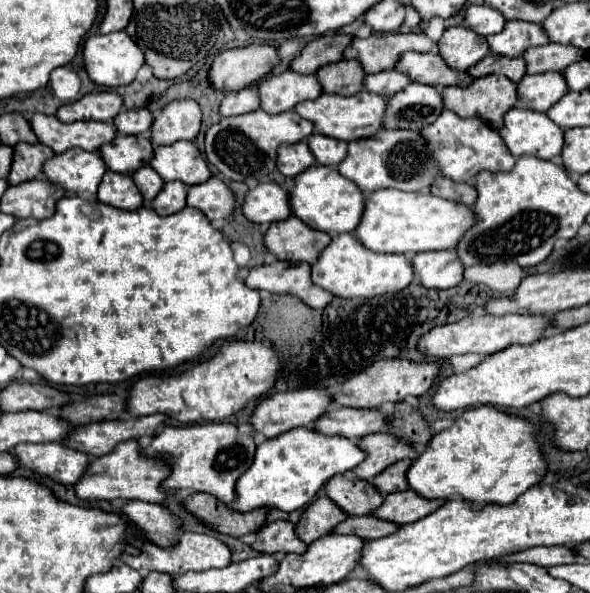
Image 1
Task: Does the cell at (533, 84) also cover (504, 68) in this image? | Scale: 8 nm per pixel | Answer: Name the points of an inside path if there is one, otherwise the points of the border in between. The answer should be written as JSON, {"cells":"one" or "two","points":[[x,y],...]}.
{"cells":"two","points":[[520,105],[519,97],[517,94],[517,84],[524,78],[524,75],[527,74]]}

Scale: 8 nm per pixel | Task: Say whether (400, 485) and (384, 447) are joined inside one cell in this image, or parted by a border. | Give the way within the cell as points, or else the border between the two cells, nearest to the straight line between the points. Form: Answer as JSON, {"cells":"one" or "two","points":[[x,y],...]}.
{"cells":"two","points":[[372,482],[374,477],[382,473],[386,467],[407,458],[413,460]]}

